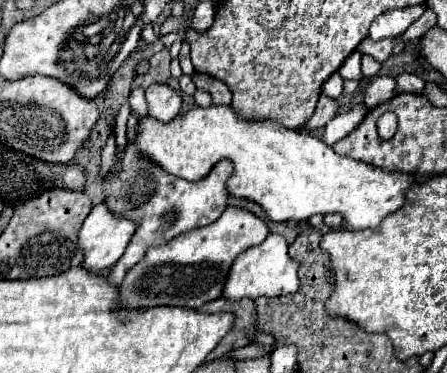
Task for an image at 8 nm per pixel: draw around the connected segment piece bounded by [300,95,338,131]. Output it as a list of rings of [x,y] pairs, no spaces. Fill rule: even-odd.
[[[320,95],[314,115],[312,115],[312,117],[306,121],[306,125],[302,125],[300,129],[306,129],[306,131],[322,129],[322,127],[324,127],[336,113],[338,113],[338,105],[336,105],[336,101],[324,97],[324,95]]]

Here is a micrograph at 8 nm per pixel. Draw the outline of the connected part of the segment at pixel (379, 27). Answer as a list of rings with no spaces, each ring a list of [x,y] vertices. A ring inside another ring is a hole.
[[[420,5],[420,7],[408,7],[408,9],[384,13],[384,15],[376,17],[374,23],[370,25],[368,39],[380,41],[380,39],[386,39],[386,37],[400,35],[400,33],[404,33],[404,31],[408,29],[408,25],[410,25],[412,21],[416,21],[424,11],[426,11],[426,5]]]

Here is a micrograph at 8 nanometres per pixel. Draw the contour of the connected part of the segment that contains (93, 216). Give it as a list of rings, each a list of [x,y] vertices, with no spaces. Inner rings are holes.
[[[96,205],[78,231],[78,245],[84,253],[82,267],[94,273],[112,267],[124,253],[134,229],[132,221],[114,217],[104,205]]]

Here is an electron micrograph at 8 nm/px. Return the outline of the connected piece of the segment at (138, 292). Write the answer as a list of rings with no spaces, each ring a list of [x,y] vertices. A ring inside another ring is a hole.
[[[226,207],[218,221],[178,235],[166,245],[154,247],[128,271],[120,285],[120,299],[128,307],[178,305],[198,309],[200,305],[222,297],[228,271],[238,253],[260,245],[268,237],[266,223],[254,213],[238,207]]]

